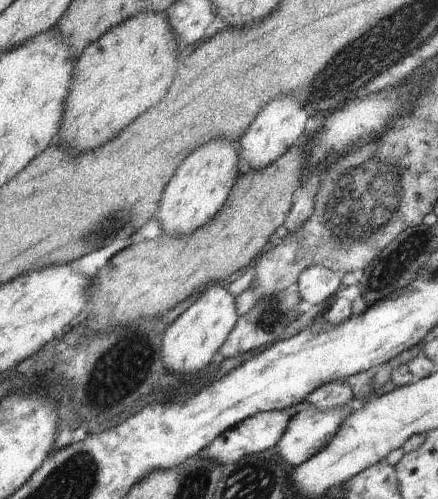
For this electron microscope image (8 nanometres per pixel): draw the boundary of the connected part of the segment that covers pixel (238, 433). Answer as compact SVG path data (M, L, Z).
M291 405L290 409L274 410L269 412L262 412L248 417L233 425L231 428L226 429L217 435L208 443L204 448L204 451L200 450L200 457L208 457L208 459L214 459L218 463L230 463L230 461L236 461L240 459L242 455L254 455L254 453L260 453L260 451L266 451L270 447L274 447L278 443L278 439L282 437L282 431L286 429L288 421L292 419L296 411L297 405Z

